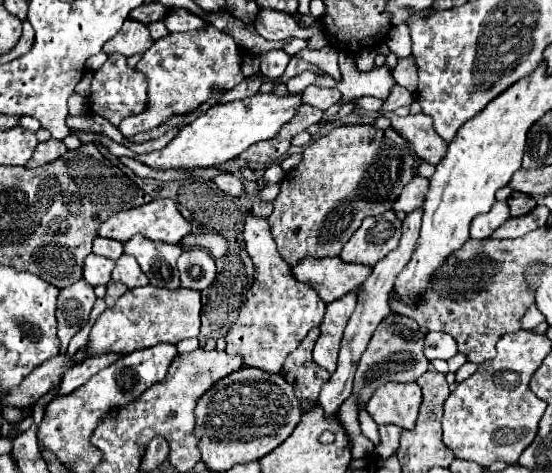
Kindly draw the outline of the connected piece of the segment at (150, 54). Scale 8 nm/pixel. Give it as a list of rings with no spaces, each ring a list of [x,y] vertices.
[[[210,26],[210,32],[170,34],[156,40],[136,66],[148,78],[148,110],[142,112],[142,116],[128,116],[122,120],[118,130],[130,138],[138,132],[156,128],[164,118],[170,118],[172,114],[186,114],[196,110],[212,96],[212,86],[232,90],[244,80],[240,62],[242,54],[236,42],[228,34],[218,32],[214,26]]]

